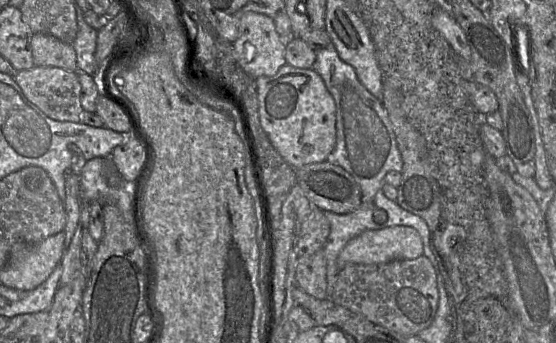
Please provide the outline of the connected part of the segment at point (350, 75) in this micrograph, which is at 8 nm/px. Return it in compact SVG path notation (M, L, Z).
M332 42L326 48L316 52L312 68L321 76L335 102L336 144L329 161L348 172L358 183L362 192L359 207L350 213L336 214L323 211L330 224L330 232L323 248L328 286L335 285L338 255L350 240L366 230L379 230L392 226L410 226L417 230L423 241L427 258L430 259L436 273L441 272L446 283L446 272L442 262L439 262L434 253L431 233L426 222L418 215L403 209L396 201L387 198L381 191L385 184L385 175L389 171L401 172L403 167L394 130L382 102L362 85L355 69L340 59Z

